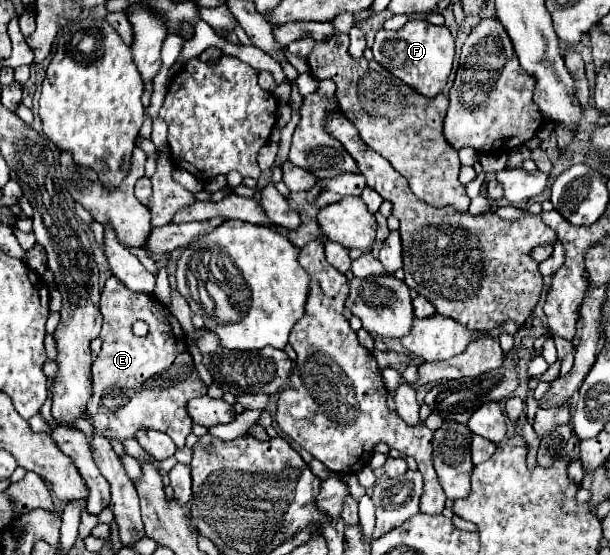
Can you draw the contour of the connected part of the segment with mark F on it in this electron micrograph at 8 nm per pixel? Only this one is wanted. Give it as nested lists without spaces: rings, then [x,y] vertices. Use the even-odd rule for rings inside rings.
[[[422,19],[408,21],[402,29],[398,31],[388,31],[382,29],[376,33],[376,41],[372,45],[374,59],[394,73],[394,77],[402,79],[406,85],[416,89],[418,93],[426,97],[438,95],[452,71],[452,59],[454,59],[454,37],[450,35],[446,25],[432,25]]]

